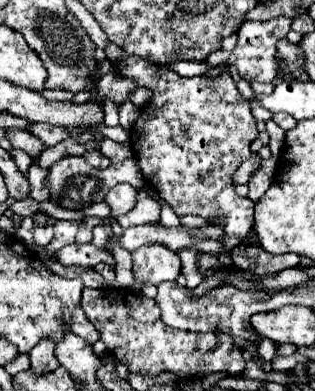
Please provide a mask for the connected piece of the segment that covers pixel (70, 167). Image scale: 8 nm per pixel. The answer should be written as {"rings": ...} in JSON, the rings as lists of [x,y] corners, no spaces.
{"rings":[[[63,157],[51,165],[49,175],[45,179],[51,201],[57,201],[63,209],[79,209],[79,211],[89,207],[91,203],[103,201],[105,193],[117,183],[129,183],[135,189],[141,189],[145,185],[135,159],[127,159],[121,165],[109,165],[107,169],[93,169],[91,165],[85,163],[83,157]]]}

